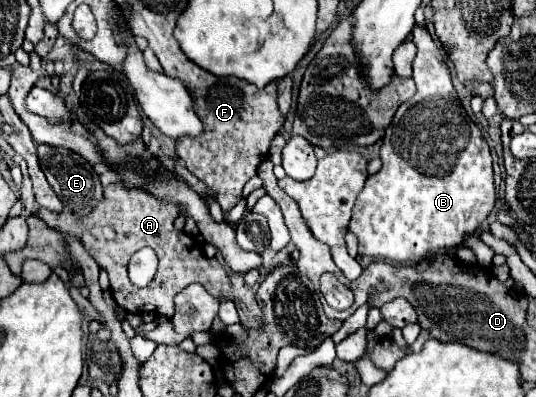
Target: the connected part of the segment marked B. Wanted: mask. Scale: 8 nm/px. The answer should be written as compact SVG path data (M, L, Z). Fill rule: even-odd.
M417 24L413 28L413 42L417 46L417 56L413 62L413 80L417 84L417 92L411 100L397 108L381 144L383 168L375 176L367 178L365 188L357 196L349 222L349 232L359 236L359 254L395 262L419 262L429 252L455 250L461 246L465 234L475 234L479 230L495 206L489 146L475 122L463 110L451 84L449 68L443 62L443 54L437 50L425 26Z

